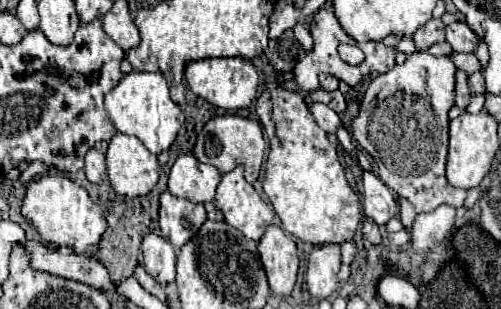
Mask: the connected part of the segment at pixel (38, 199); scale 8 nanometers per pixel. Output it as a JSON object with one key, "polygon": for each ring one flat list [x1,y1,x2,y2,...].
{"polygon":[[43,176,27,186,21,214,35,226,39,236,55,246,71,248,77,254,87,254,91,244,99,244,107,230,103,210,89,198,87,190,67,176]]}

